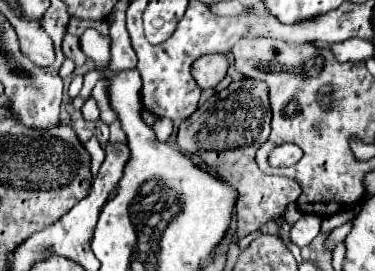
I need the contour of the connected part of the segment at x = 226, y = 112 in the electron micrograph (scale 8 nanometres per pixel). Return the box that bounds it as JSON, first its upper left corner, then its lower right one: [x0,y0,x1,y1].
[178,78,300,242]

